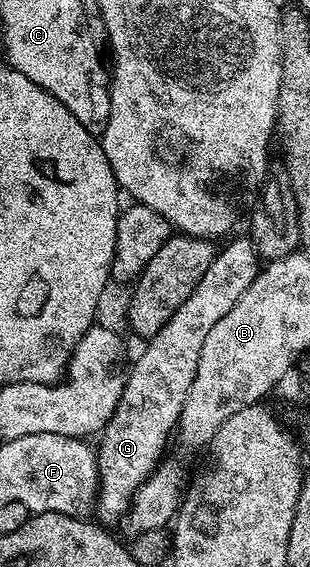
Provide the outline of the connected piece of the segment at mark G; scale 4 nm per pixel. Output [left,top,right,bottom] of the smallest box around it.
[96,238,260,525]

